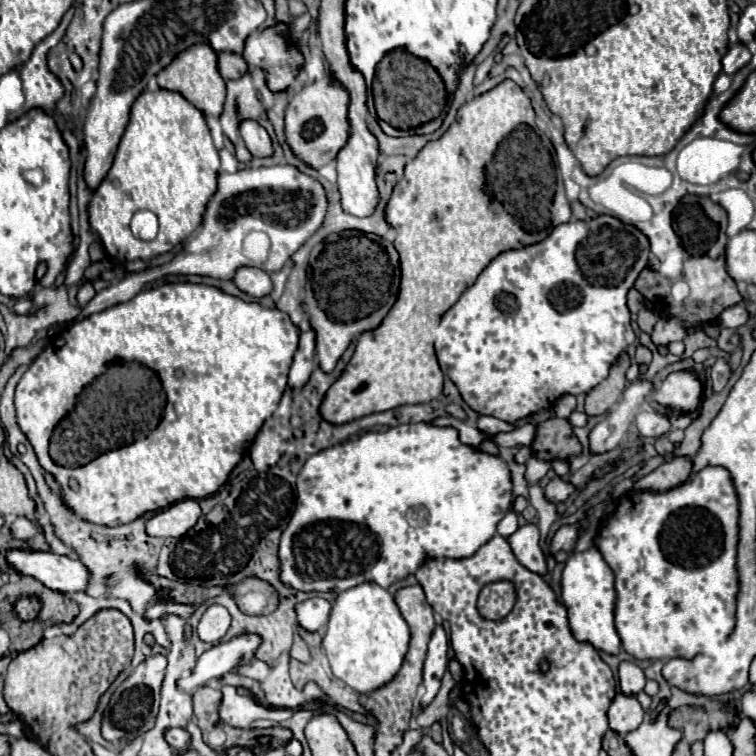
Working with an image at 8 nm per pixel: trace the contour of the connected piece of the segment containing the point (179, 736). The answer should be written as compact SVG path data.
M184 728L164 730L164 738L172 748L178 748L178 750L184 750L188 746L188 742L190 742L190 734Z

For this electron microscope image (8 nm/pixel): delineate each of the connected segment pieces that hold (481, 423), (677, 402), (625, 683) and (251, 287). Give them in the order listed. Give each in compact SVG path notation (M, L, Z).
M480 416L478 420L478 430L486 432L486 434L498 434L498 432L510 432L514 430L516 426L514 424L508 424L508 422L502 422L498 418L492 418L492 416Z
M674 370L652 392L652 400L682 414L698 412L702 404L702 380L694 370Z
M622 662L620 664L620 690L626 696L638 694L646 684L642 668L638 668L634 662Z
M240 268L234 276L234 284L252 298L262 298L272 292L272 280L260 268Z

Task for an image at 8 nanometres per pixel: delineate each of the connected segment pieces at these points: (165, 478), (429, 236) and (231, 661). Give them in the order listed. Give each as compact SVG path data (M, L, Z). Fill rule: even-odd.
M178 282L154 286L142 290L124 304L72 322L62 334L48 340L16 388L14 404L18 426L28 436L42 468L60 482L66 504L80 518L94 524L120 526L136 520L144 512L168 508L178 500L212 496L228 481L232 468L248 455L264 420L278 408L296 348L298 328L290 322L288 314L276 308L264 308L256 302L248 304L204 284ZM116 360L140 362L160 376L168 396L162 422L144 440L120 450L110 450L86 466L58 466L48 454L48 440L54 426L72 410L82 388L92 378L106 372L108 364Z
M504 80L504 82L502 82L502 84L498 84L498 86L496 86L496 88L492 88L492 90L490 90L490 92L486 92L486 94L482 94L482 96L476 96L476 98L474 98L474 100L470 100L470 102L466 102L466 104L464 104L464 106L462 106L462 108L460 108L460 110L458 110L458 116L456 116L456 120L454 120L454 124L452 124L452 126L450 126L450 128L448 128L448 132L446 132L446 134L444 134L444 136L442 136L442 138L438 138L438 140L434 140L434 142L428 142L428 144L426 144L426 146L424 146L424 148L422 148L422 150L420 150L420 152L418 152L418 156L416 156L416 158L414 158L414 160L412 160L412 162L408 162L408 164L406 164L406 168L404 168L404 178L402 178L402 180L400 180L400 182L398 182L398 184L396 184L396 186L394 186L394 190L392 190L392 196L390 196L390 202L388 202L388 204L386 204L386 222L390 222L390 226L392 226L392 228L394 228L394 230L396 230L396 240L394 240L394 248L396 248L396 250L398 250L398 254L400 254L400 262L402 262L402 282L400 282L400 290L398 290L398 302L394 302L394 306L392 306L392 308L390 308L390 314L386 314L386 318L384 318L384 320L382 320L382 326L378 326L378 330L372 330L372 336L360 336L360 338L358 338L358 344L356 344L356 350L354 350L354 354L352 354L352 358L350 358L350 362L348 362L348 364L346 364L346 368L344 368L344 370L342 370L342 374L340 374L340 378L338 378L338 380L336 380L336 382L334 382L334 384L332 384L332 386L330 386L330 390L328 390L328 392L326 392L326 398L324 398L324 400L322 400L322 406L320 406L320 414L322 414L322 418L326 418L326 422L330 422L330 424L346 424L346 422L352 422L352 420L356 420L356 418L362 418L362 416L368 416L368 414L374 414L374 412L386 412L386 410L392 410L392 408L398 408L398 406L404 406L404 404L420 404L420 402L430 402L430 400L434 400L434 398L438 398L438 396L440 396L440 394L442 394L442 382L444 382L444 374L442 374L442 370L440 370L440 366L438 366L438 362L436 362L436 356L434 356L434 340L432 340L432 326L434 326L434 324L436 324L436 320L440 320L440 314L442 314L442 310L446 310L446 308L450 308L450 306L454 306L454 304L456 304L456 300L458 300L458 298L460 298L460 296L462 296L462 292L464 292L464 290L466 290L466 288L470 288L470 286L472 286L472 284L474 284L474 282L476 282L476 278L478 278L478 276L480 276L480 272L482 272L482 270L484 270L484 268L486 268L486 266L488 266L488 264L490 264L490 260L494 260L494 258L496 258L496 256L498 256L498 254L502 254L502 252L508 252L508 250L518 250L518 248L522 248L522 246L530 246L530 244L538 244L538 242L534 242L534 238L538 238L538 232L534 232L534 234L530 234L530 232L526 232L526 230L522 230L522 228L520 228L520 224L518 224L518 222L514 222L514 218L512 218L512 214L510 214L510 212L506 212L506 210L504 210L504 208L502 208L502 204L500 204L500 202L494 202L494 200L490 200L490 198L488 198L488 196L486 196L486 194L484 194L484 166L486 166L486 164L488 164L488 162L490 162L490 160L492 160L492 156L494 156L494 152L496 152L496 148L498 148L498 142L500 142L500 140L502 140L502 138L504 138L504 136L508 136L508 134L510 134L510 130L512 130L512 128L514 128L514 126L516 126L516 124L530 124L530 122L534 122L534 118L536 118L536 116L534 116L534 110L532 110L532 104L530 104L530 98L528 98L528 96L526 96L526 94L524 94L524 92L522 92L522 88L520 88L520 86L518 86L518 84L514 84L514 82L512 82L512 80ZM440 292L448 292L448 304L450 304L450 306L446 306L446 300L444 300L444 304L442 304L442 300L440 300L440 296L438 296L438 294L440 294Z
M244 634L232 638L230 642L212 646L196 660L196 668L188 676L182 676L178 680L178 690L192 694L196 688L218 680L222 674L236 668L238 664L254 660L258 644L260 638L256 634Z

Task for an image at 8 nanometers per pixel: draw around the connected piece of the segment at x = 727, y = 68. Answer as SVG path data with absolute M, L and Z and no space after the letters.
M736 42L736 44L726 52L726 56L722 58L722 72L728 74L728 76L732 76L732 74L736 74L742 66L746 66L746 62L750 62L750 52L748 52L748 48L746 48L744 44Z

